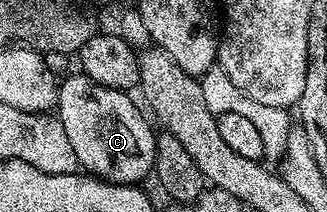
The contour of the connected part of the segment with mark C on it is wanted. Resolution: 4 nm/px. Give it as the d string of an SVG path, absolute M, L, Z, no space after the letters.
M77 75L78 77L70 77L66 82L61 82L58 85L58 104L56 106L56 116L61 121L64 127L64 132L68 134L68 143L72 143L72 151L76 151L76 159L79 166L87 174L93 175L104 181L111 181L114 185L138 185L146 176L151 176L154 167L154 158L156 155L156 133L155 130L150 130L150 125L144 118L138 114L138 109L129 101L127 94L121 89L105 89L100 87L95 81L88 80L84 75Z

